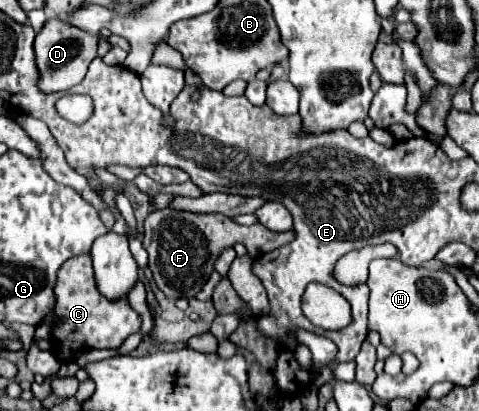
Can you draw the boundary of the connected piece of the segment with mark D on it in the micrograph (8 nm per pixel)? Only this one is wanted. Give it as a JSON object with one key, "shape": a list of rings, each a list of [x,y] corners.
{"shape":[[[51,18],[45,22],[45,26],[35,36],[33,50],[35,50],[35,64],[37,64],[37,70],[41,76],[37,80],[37,88],[43,94],[45,92],[47,94],[65,92],[65,90],[73,88],[75,84],[79,84],[79,80],[83,80],[83,76],[87,74],[87,66],[97,54],[97,36],[89,34],[85,30],[79,30],[63,20]]]}

